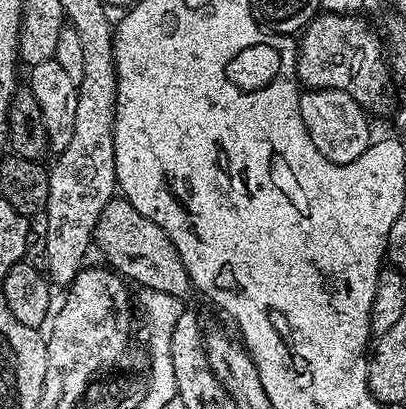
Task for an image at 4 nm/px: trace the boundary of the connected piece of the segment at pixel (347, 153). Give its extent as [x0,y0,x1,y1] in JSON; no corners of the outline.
[299,88,373,164]

